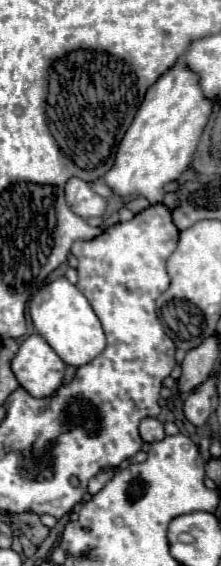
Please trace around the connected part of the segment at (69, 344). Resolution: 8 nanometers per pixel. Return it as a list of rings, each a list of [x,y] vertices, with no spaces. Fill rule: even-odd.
[[[60,277],[36,291],[30,301],[30,317],[38,335],[46,339],[66,365],[86,365],[106,347],[106,337],[94,309],[88,299],[70,281],[66,281],[66,277]]]

